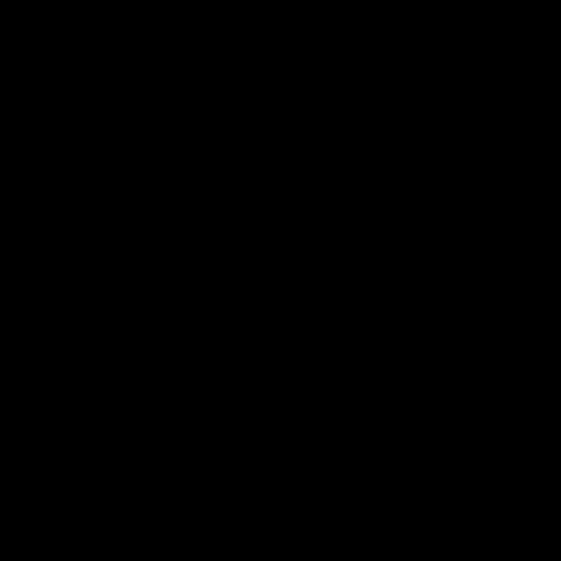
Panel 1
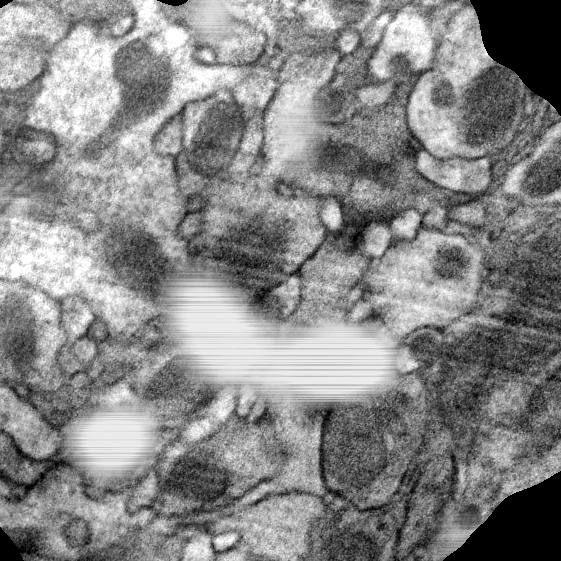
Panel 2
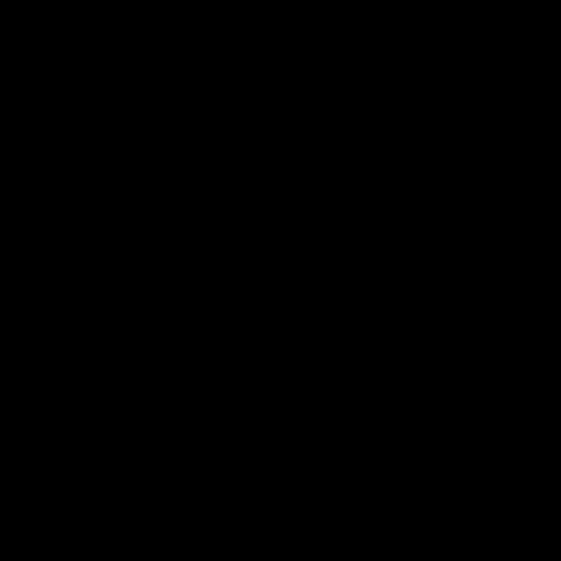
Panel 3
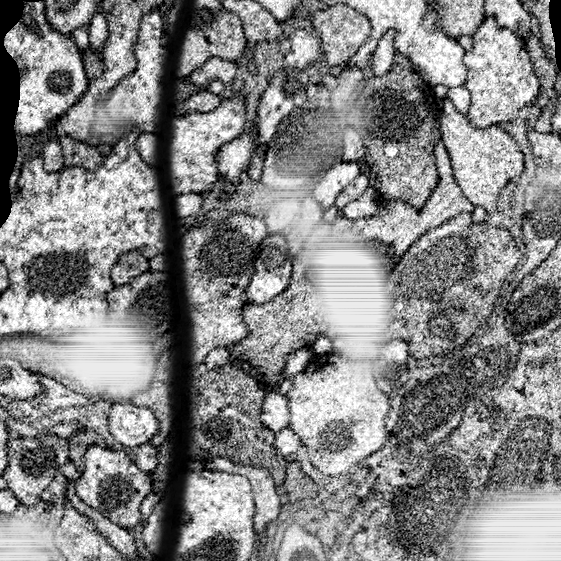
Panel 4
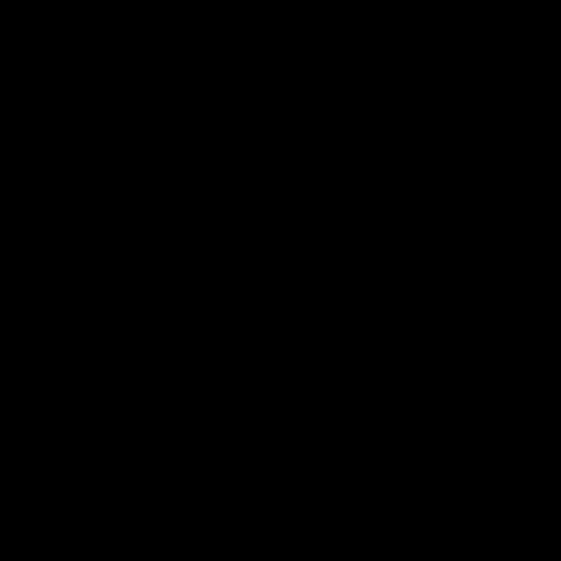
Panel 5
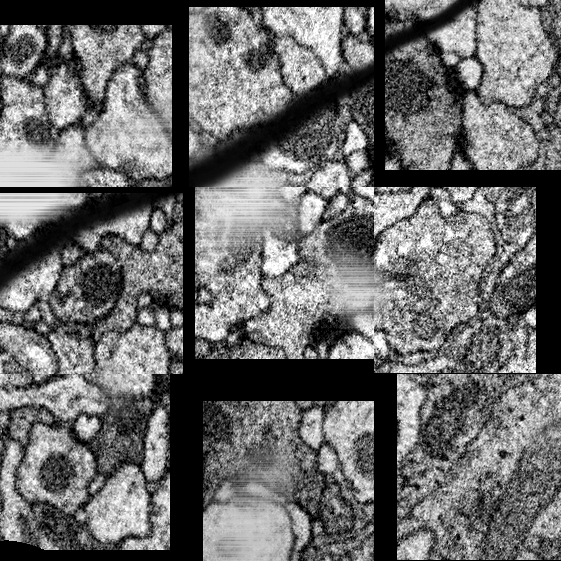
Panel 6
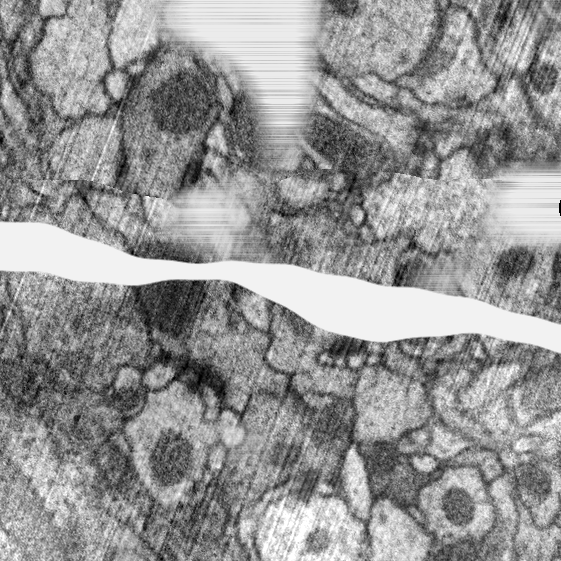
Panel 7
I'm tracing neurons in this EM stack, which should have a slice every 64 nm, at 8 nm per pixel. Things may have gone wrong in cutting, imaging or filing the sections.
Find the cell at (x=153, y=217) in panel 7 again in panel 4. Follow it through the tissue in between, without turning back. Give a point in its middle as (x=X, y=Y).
(x=366, y=208)

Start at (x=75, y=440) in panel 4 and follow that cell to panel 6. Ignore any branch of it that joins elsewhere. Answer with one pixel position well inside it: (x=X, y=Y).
(x=20, y=424)

